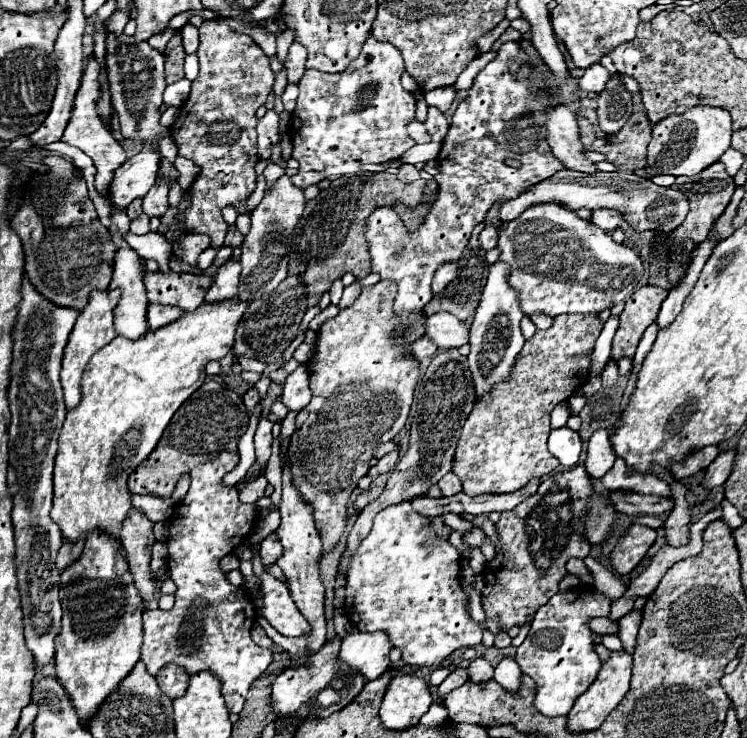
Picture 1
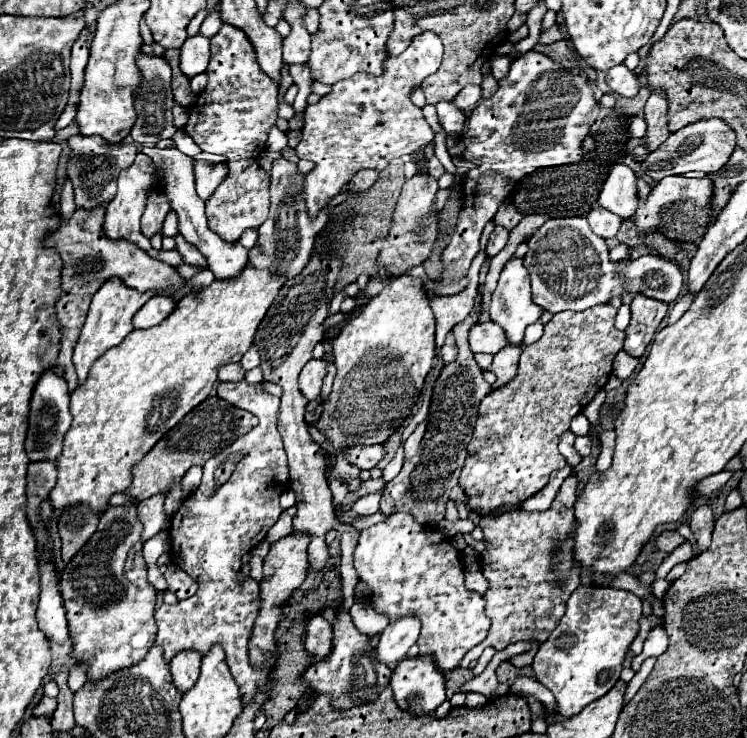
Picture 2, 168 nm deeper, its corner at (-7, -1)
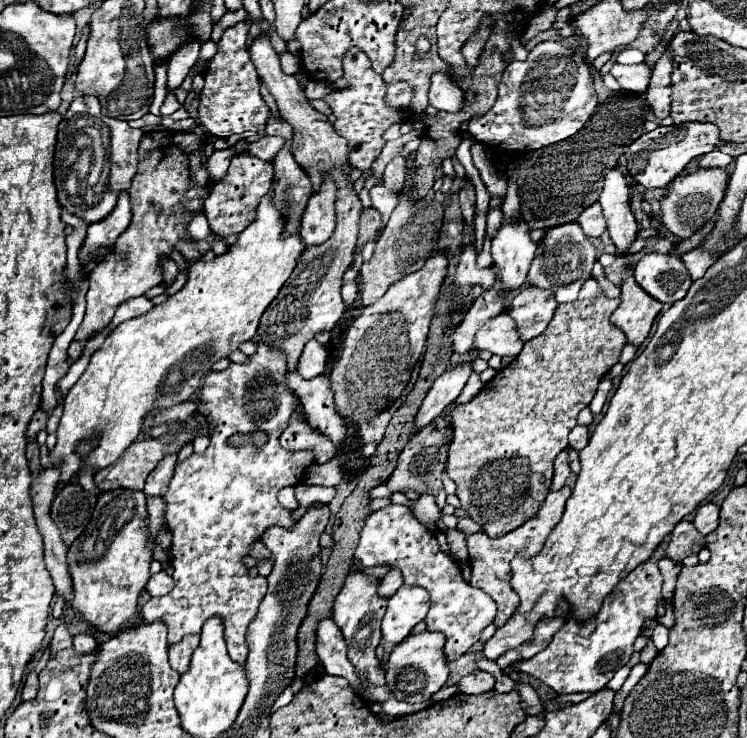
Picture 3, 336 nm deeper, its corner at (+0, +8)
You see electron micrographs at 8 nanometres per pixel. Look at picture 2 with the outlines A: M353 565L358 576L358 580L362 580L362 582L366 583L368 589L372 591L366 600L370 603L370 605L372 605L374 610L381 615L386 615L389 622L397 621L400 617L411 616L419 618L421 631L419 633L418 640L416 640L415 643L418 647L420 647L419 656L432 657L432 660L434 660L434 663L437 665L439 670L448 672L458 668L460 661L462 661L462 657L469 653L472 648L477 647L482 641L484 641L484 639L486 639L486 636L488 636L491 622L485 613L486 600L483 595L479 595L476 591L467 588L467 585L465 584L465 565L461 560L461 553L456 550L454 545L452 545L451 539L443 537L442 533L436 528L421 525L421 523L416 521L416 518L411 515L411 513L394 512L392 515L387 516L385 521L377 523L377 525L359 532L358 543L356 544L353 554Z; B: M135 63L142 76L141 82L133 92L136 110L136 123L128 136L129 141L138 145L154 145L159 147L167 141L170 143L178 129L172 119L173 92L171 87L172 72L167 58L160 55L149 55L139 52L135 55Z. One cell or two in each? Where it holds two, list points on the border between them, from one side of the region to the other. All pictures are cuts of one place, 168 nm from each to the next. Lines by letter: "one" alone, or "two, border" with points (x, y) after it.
A: one
B: one

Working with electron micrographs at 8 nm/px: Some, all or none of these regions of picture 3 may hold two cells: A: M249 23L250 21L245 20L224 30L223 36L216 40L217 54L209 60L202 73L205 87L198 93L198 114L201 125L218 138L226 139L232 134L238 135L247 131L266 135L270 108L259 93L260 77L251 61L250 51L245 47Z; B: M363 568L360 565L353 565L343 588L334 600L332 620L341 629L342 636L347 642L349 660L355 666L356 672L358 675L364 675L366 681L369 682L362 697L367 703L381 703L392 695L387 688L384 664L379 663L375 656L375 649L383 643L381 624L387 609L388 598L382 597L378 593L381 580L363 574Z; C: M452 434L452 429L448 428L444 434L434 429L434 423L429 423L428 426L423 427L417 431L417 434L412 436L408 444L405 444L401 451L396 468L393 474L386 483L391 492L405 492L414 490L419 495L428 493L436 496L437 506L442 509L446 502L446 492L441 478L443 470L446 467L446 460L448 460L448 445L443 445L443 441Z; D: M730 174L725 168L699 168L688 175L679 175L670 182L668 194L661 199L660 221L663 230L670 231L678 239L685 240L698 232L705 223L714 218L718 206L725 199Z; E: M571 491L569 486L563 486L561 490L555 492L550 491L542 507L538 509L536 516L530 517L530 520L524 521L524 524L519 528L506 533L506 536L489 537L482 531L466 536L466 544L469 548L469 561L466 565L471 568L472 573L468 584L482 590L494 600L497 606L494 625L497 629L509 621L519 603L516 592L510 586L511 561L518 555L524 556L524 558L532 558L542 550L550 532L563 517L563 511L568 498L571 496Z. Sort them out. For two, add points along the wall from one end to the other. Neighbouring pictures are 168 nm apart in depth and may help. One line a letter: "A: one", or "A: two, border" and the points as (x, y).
A: one
B: one
C: one
D: one
E: one

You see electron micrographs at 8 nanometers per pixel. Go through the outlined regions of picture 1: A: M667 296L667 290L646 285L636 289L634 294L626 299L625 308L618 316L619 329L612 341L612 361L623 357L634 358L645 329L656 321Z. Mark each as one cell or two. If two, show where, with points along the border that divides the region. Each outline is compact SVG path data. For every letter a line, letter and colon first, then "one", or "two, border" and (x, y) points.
A: one

